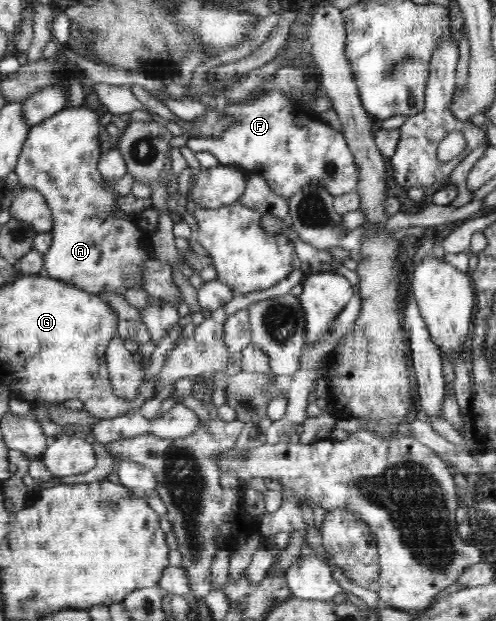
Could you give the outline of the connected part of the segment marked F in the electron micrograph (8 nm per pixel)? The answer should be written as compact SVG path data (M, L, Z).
M269 90L266 92L259 92L259 95L255 96L254 100L246 101L244 103L232 103L231 105L227 105L224 109L224 115L234 116L236 121L224 131L224 135L220 135L220 137L196 137L189 138L186 146L192 149L192 151L200 152L200 151L209 151L213 153L220 164L227 166L234 166L235 168L240 168L246 172L249 176L253 175L262 175L262 177L266 178L268 184L270 184L270 188L272 188L272 192L274 194L278 194L278 196L282 196L286 198L288 201L289 197L292 197L292 194L295 194L297 191L300 191L306 184L310 182L318 182L318 184L322 184L326 190L333 195L333 197L344 195L350 192L354 192L356 186L358 185L359 171L357 171L357 165L355 164L355 159L353 158L352 152L348 147L347 141L345 140L344 134L342 132L338 132L329 126L327 122L322 119L316 120L309 117L309 115L303 111L304 105L298 103L298 101L290 101L287 97L282 95L278 90Z

